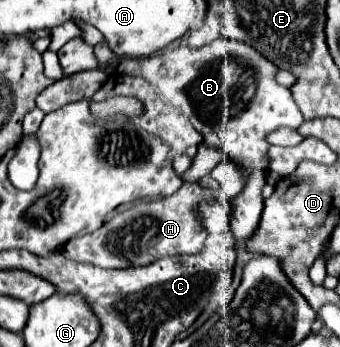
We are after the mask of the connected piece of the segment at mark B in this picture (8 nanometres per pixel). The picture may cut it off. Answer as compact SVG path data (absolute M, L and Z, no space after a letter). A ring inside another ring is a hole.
M216 39L200 49L180 45L152 57L124 57L118 65L118 73L136 77L142 75L148 83L158 87L170 105L188 113L192 125L202 133L206 147L220 149L224 157L232 159L244 171L244 189L230 203L230 229L234 235L252 235L264 209L262 187L266 185L268 177L270 149L266 137L280 127L298 129L304 123L304 115L294 103L290 89L278 85L272 77L276 73L276 65L240 41ZM244 79L256 79L254 97L246 103Z

